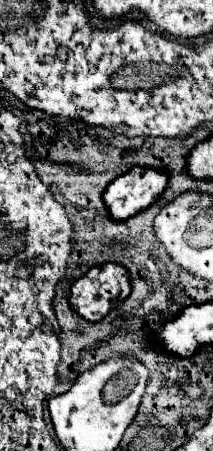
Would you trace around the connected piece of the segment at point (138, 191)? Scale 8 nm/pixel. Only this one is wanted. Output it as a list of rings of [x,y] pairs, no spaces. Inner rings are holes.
[[[133,167],[103,191],[103,203],[113,221],[123,221],[147,209],[167,187],[167,175],[159,169]]]

